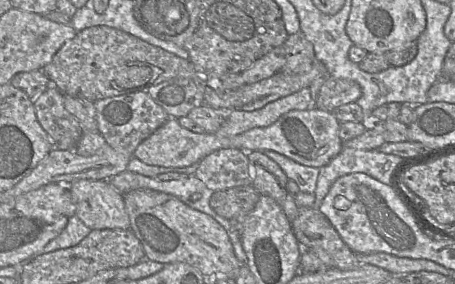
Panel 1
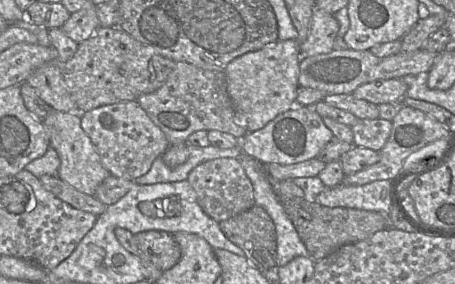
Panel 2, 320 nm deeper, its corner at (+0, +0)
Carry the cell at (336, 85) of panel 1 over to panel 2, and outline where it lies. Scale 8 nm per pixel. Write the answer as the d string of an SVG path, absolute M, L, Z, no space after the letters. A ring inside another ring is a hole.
M402 79L376 80L356 88L352 95L376 105L398 104L405 97L407 85Z

